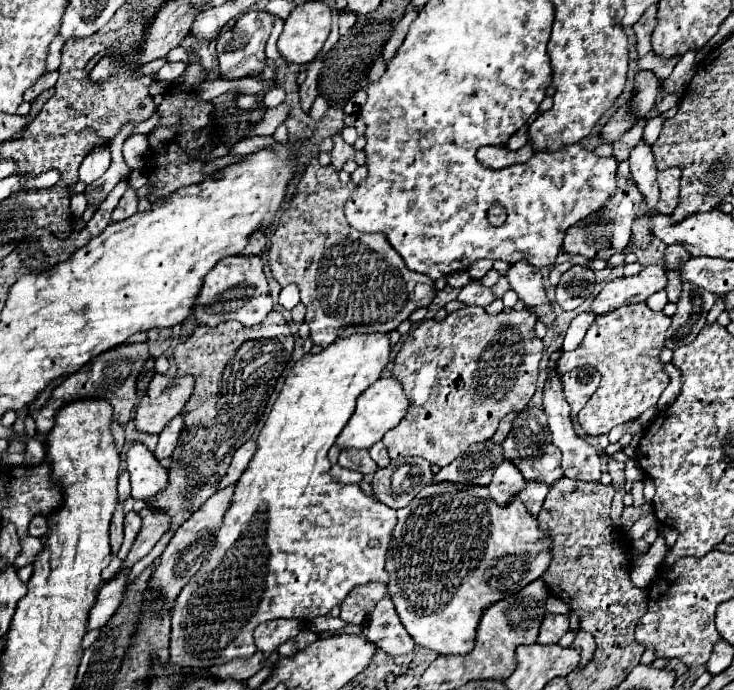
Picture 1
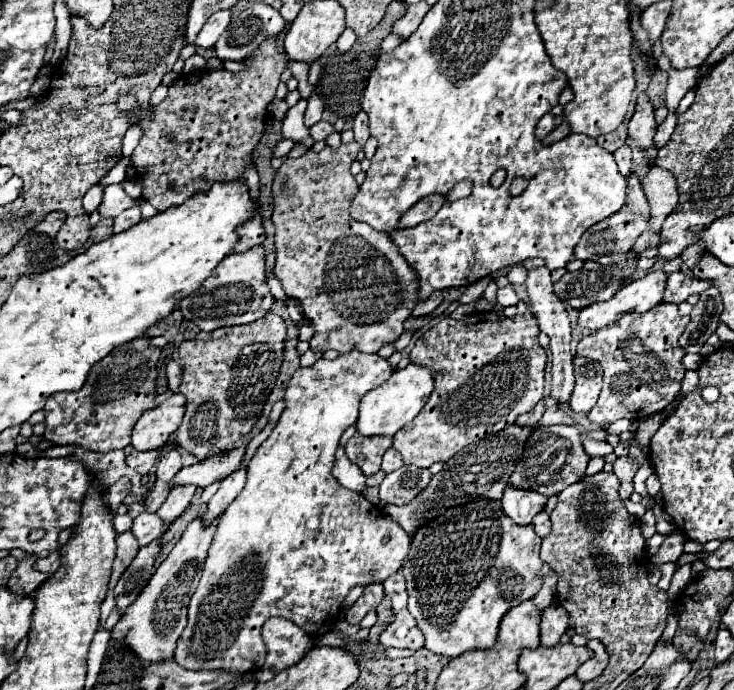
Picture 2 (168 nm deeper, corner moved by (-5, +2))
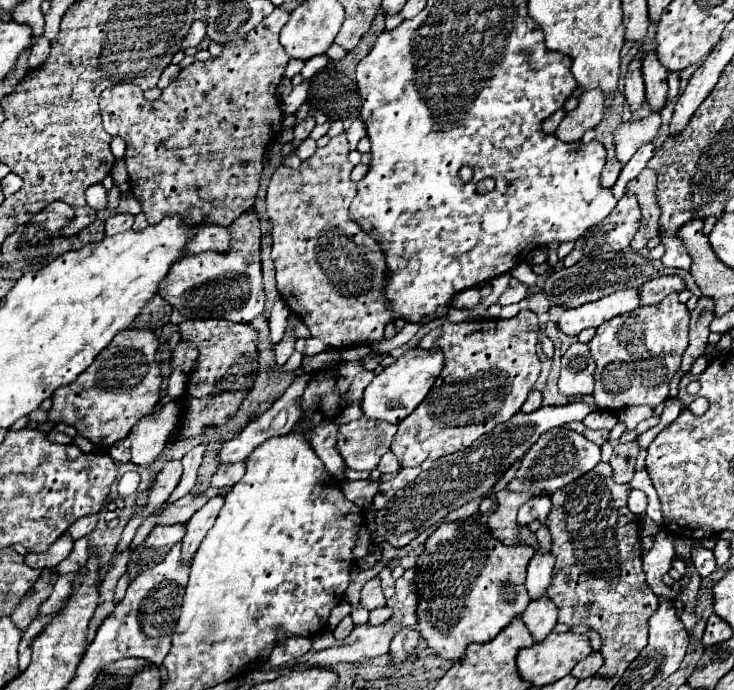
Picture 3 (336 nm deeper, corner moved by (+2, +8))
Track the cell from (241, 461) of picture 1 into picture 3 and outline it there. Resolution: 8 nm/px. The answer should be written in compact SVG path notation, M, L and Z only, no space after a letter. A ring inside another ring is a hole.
M216 494L186 522L186 534L182 538L182 556L186 562L192 560L192 556L196 554L202 538L214 526L214 520L222 506L224 506L224 494Z

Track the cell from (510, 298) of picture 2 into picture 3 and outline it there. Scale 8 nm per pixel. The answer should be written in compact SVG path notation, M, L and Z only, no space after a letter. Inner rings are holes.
M520 284L520 286L516 286L516 288L506 286L506 290L500 294L498 304L500 304L500 306L506 306L506 304L520 302L520 300L526 296L526 290L528 290L528 286L524 286L524 284Z

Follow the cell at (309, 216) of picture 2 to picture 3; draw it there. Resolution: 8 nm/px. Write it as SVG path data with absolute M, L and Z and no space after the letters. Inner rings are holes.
M346 132L330 138L330 142L324 148L316 148L314 156L310 156L308 160L304 160L300 164L300 168L292 170L288 166L278 166L276 172L270 178L268 184L268 192L266 192L266 208L268 208L268 216L272 220L272 260L276 266L276 284L278 284L278 292L284 296L288 308L300 316L300 320L306 324L306 328L310 330L310 336L320 338L326 346L332 348L350 348L350 346L372 346L378 342L384 342L384 326L392 320L392 310L390 310L390 302L386 300L386 280L388 280L388 272L386 272L386 260L384 260L384 252L380 250L378 242L366 234L360 226L356 226L356 222L352 222L349 216L349 207L356 196L356 183L350 180L350 172L352 172L352 164L348 162L348 140L346 140Z

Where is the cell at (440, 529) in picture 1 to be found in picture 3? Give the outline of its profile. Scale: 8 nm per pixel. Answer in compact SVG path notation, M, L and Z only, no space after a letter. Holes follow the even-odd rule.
M476 514L464 518L464 520L452 520L452 522L444 522L440 524L430 536L428 540L424 542L424 552L418 556L418 562L416 562L416 594L420 594L420 606L418 606L418 632L420 636L428 642L428 646L442 658L448 658L448 660L460 660L464 656L464 650L470 642L488 642L492 640L514 616L522 614L530 602L530 596L528 596L528 590L524 586L524 578L526 578L526 564L528 560L532 558L534 554L534 548L526 546L526 544L516 544L516 546L504 546L504 542L500 542L498 538L492 538L492 534L488 534L488 526L486 526L486 520L484 518L476 518Z

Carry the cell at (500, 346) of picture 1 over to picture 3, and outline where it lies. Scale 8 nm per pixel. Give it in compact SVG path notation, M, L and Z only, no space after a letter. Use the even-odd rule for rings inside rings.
M520 310L508 320L498 318L458 324L446 320L442 326L430 330L420 340L418 348L440 350L444 354L444 370L440 378L436 378L428 398L398 424L392 452L400 466L420 466L424 460L438 460L464 450L496 424L520 412L540 376L538 332L538 316L532 310Z

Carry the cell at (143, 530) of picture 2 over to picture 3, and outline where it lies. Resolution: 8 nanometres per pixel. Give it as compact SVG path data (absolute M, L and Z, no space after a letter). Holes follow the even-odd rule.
M210 488L210 490L196 494L196 496L188 494L184 498L180 498L176 504L166 504L166 508L156 516L156 526L188 522L192 518L192 514L200 508L200 504L204 504L214 492L216 492L216 488Z

